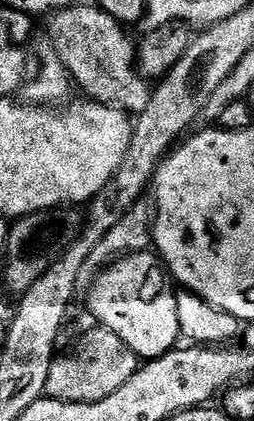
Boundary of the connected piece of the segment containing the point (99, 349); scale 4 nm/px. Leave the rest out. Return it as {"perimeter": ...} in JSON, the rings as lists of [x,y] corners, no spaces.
{"perimeter":[[[98,325],[92,328],[76,341],[75,348],[68,355],[56,354],[49,369],[46,398],[66,403],[105,401],[105,397],[117,393],[117,389],[121,389],[121,385],[139,371],[139,356],[129,349],[129,345],[125,345],[125,341],[121,341],[121,337],[117,337],[117,333]]]}

